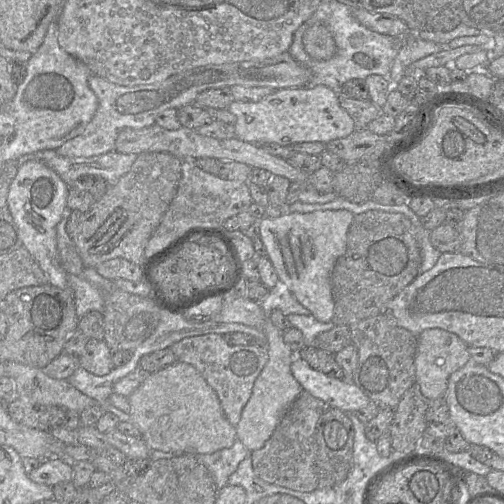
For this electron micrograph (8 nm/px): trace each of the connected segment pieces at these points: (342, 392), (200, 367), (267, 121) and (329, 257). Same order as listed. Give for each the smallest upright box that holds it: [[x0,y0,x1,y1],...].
[[291,356,371,413],[170,333,268,427],[228,84,355,144],[259,210,354,323]]

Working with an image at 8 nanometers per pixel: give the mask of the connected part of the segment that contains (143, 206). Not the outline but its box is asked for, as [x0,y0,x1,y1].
[66,152,182,268]

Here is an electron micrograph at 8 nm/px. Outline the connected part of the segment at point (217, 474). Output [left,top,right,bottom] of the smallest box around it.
[196,439,252,492]

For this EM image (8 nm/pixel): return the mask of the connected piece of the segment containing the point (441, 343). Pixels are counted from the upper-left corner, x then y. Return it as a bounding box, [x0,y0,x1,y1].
[415,328,471,400]

